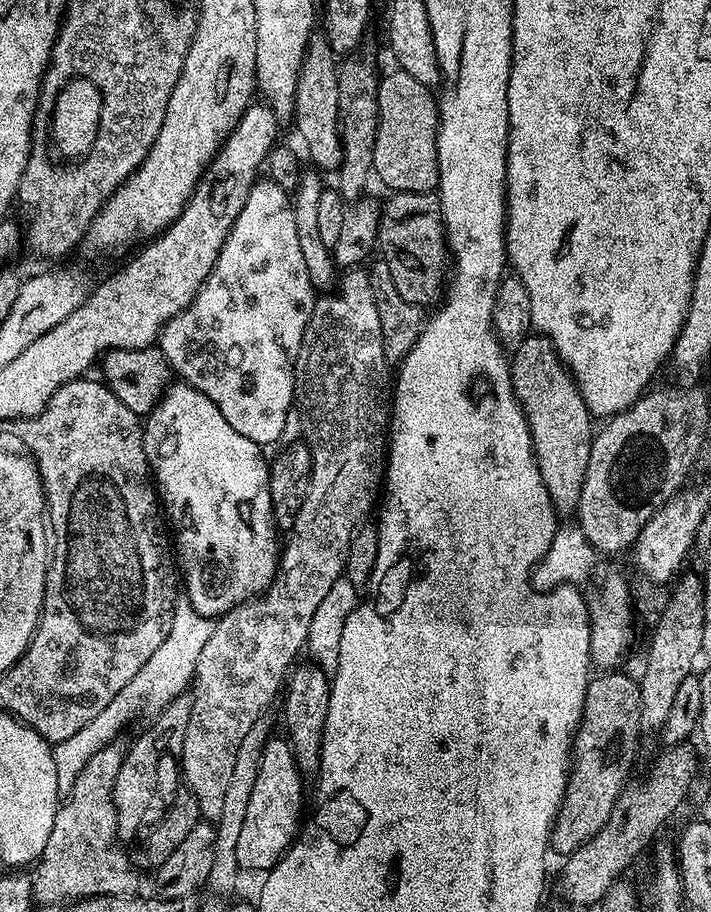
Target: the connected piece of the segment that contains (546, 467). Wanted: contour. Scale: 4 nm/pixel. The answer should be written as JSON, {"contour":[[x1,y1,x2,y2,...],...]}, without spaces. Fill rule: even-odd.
{"contour":[[530,334,526,337,511,353,510,367,516,401,524,408,536,465,552,499,552,507,560,514,575,513,586,466,590,462,594,417,578,390,577,380,568,371,548,336]]}

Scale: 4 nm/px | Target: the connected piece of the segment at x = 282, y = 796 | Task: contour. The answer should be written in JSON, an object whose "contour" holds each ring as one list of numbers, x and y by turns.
{"contour":[[269,739,258,766,258,778,254,778,254,790,250,790,250,802,246,805,246,819,238,837,238,862,246,873,267,873,269,868,283,858,298,835,300,807,304,804,304,784,287,739]]}

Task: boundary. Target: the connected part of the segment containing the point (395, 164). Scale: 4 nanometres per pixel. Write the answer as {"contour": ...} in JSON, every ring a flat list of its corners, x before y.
{"contour":[[392,70,389,76,380,76,378,90,380,117,374,140,372,172,386,187,398,192,431,193,440,183,436,135,440,129,440,110,433,89,413,76]]}

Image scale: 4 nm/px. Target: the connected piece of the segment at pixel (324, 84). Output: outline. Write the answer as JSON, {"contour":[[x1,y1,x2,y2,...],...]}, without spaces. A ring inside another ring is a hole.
{"contour":[[314,34,306,46,302,70,298,74,296,91,296,124,301,138,306,144,311,164,319,171,337,171,343,158,340,140,340,107,338,106,338,56,333,52,327,36]]}

